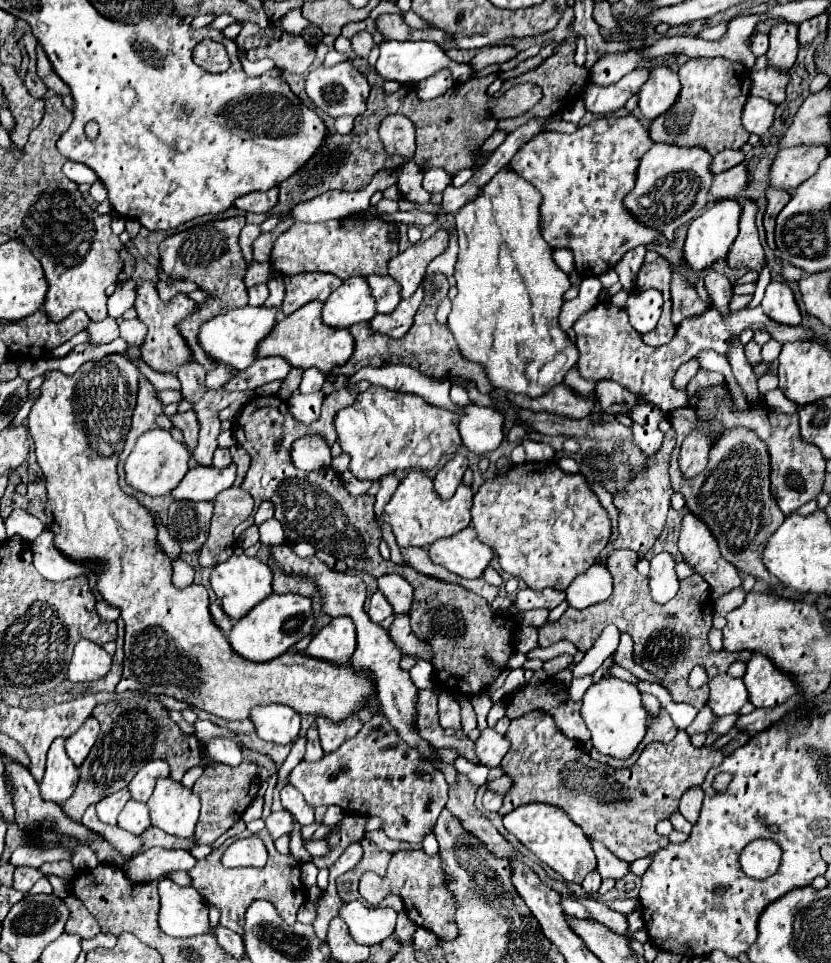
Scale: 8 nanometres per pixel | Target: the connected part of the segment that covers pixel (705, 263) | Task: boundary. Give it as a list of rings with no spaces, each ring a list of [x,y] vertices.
[[[721,200],[707,208],[699,218],[695,218],[689,226],[687,240],[683,246],[683,260],[689,264],[693,270],[701,272],[705,268],[711,268],[717,260],[725,258],[733,240],[737,238],[739,232],[739,216],[741,216],[741,204],[735,200]]]

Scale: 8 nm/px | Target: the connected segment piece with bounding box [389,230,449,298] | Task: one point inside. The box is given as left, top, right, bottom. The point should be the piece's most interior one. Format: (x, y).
(408, 268)

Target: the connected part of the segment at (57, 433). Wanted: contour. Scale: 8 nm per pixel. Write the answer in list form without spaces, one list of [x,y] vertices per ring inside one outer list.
[[[111,354],[111,356],[105,356],[101,362],[87,362],[83,364],[73,376],[65,376],[61,372],[47,372],[45,374],[47,380],[43,382],[41,386],[41,398],[33,404],[31,412],[29,412],[29,418],[27,418],[27,428],[29,428],[29,434],[33,438],[33,444],[35,444],[35,454],[37,454],[37,464],[41,466],[41,472],[45,476],[45,482],[47,482],[47,506],[45,506],[45,514],[47,514],[47,528],[55,534],[55,548],[65,552],[65,556],[69,560],[77,560],[77,562],[89,562],[91,566],[99,568],[95,572],[97,576],[97,590],[99,594],[103,596],[103,600],[115,608],[121,610],[121,618],[125,622],[125,670],[123,670],[123,676],[121,676],[121,682],[117,684],[117,692],[125,692],[125,690],[139,690],[139,692],[149,692],[149,694],[165,694],[165,696],[173,696],[177,700],[183,700],[191,706],[197,706],[201,710],[207,710],[209,714],[215,714],[219,718],[225,718],[225,720],[245,720],[249,718],[249,710],[253,706],[261,706],[261,704],[285,704],[285,706],[291,706],[293,710],[301,712],[301,714],[313,714],[313,716],[327,716],[335,722],[343,720],[345,716],[349,714],[359,714],[361,710],[365,710],[365,698],[369,696],[375,696],[375,686],[373,682],[363,676],[363,674],[355,674],[353,668],[349,664],[345,666],[337,666],[337,664],[329,664],[329,662],[323,662],[323,660],[315,660],[307,654],[297,654],[297,652],[285,652],[283,656],[277,656],[275,660],[269,660],[269,662],[249,662],[241,656],[237,656],[231,646],[229,646],[229,640],[227,636],[215,626],[211,614],[209,614],[209,598],[207,598],[207,590],[199,584],[191,584],[183,590],[175,588],[171,584],[171,562],[169,562],[169,556],[159,548],[159,542],[157,542],[157,526],[155,526],[155,516],[143,508],[135,498],[127,496],[119,484],[117,484],[117,460],[119,460],[119,454],[123,452],[123,444],[125,444],[125,436],[129,432],[129,426],[131,426],[131,412],[135,408],[135,400],[137,400],[137,384],[139,384],[139,370],[137,366],[127,358],[127,356],[119,356],[119,354]]]

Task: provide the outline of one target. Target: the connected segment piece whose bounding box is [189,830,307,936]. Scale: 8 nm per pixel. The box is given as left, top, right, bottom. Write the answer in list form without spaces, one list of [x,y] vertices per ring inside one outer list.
[[[261,830],[257,834],[265,846],[267,846],[267,852],[269,852],[269,860],[267,860],[267,866],[265,868],[225,868],[221,864],[221,857],[225,850],[236,839],[234,837],[226,840],[219,848],[213,850],[207,858],[199,860],[191,870],[189,870],[189,876],[191,876],[191,882],[193,882],[193,888],[213,906],[217,906],[221,910],[221,920],[219,920],[219,926],[223,928],[229,928],[233,932],[239,932],[239,936],[243,936],[243,916],[245,916],[245,910],[249,908],[251,902],[255,900],[267,900],[271,902],[279,916],[283,916],[283,920],[287,924],[295,924],[297,920],[297,910],[305,904],[305,886],[301,882],[301,864],[289,856],[289,854],[279,854],[273,846],[273,838],[269,836],[268,830]]]

